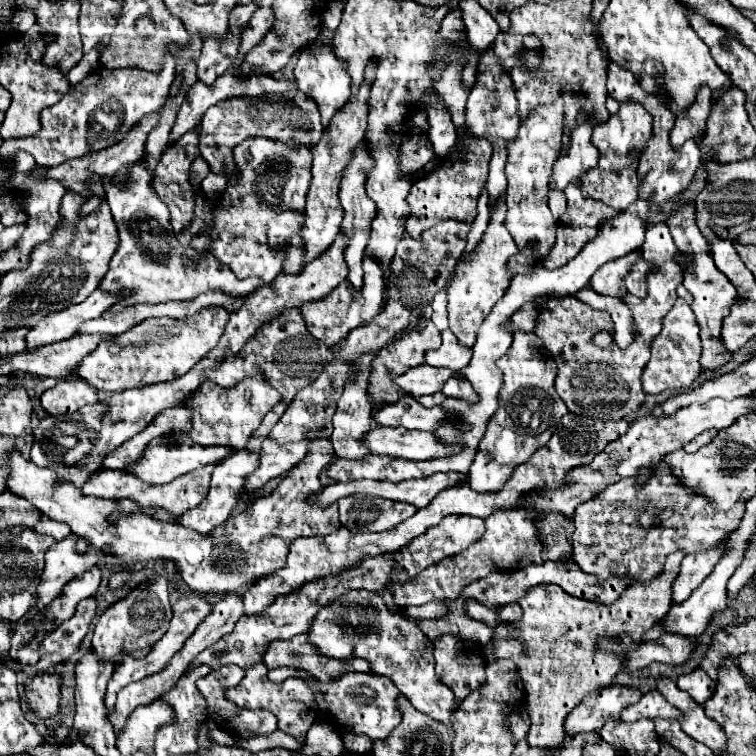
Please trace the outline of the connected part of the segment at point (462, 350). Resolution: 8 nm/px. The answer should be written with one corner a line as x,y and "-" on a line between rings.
444,330
442,332
442,346
438,350
426,352
426,364
460,372
462,368
468,366
470,356
472,356
472,348
462,346
450,330

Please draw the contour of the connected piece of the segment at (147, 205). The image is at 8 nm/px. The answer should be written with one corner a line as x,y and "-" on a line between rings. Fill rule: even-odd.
132,164
128,168
128,178
118,186
112,176
102,178
106,198
114,216
114,222
118,226
118,250
110,260
110,268
106,276
100,280
100,290
108,294
120,294
128,292
128,296
116,300
108,312
118,314
128,306
148,302
168,302
168,300
192,300
200,292
206,290
220,290
232,296
246,296
254,292
256,288
264,286
262,280
258,278
246,278
238,280
230,268
224,264
218,264
210,252
200,252
194,248
184,248
174,240
172,236
172,226
170,226
170,216
166,204
160,200
152,186
152,176
142,168
140,164
-
160,212
160,216
158,216
-
122,244
132,244
128,248
122,248
-
158,246
158,248
154,248

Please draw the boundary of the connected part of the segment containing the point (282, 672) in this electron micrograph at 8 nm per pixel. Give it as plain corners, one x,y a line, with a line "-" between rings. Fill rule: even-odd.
278,666
278,668
268,672
268,678
274,680
274,682
282,682
284,678
290,678
290,676
304,680
312,688
314,696
318,692
316,704
318,704
318,708
324,706
324,712
322,712
324,718
330,718
330,720
334,718
338,724
348,726
356,734
366,734
372,740
386,738
400,724
400,720
402,720
402,714
398,712
398,706
396,706
396,696
400,694
398,688
390,680
386,680
382,676
376,676
372,672
368,672
368,674
362,674
362,672
344,672
342,676
334,678
330,682
318,682
318,680
314,680
314,676
310,672
298,670
298,668
290,668
290,666
-
322,690
324,690
324,702
320,700
320,692
-
358,694
366,696
366,704
356,702

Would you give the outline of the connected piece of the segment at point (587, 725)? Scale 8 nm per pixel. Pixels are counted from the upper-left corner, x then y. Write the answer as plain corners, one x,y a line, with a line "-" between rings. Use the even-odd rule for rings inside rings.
610,686
600,694
594,694
582,704
578,704
564,720
564,730
568,736
580,732
598,732
604,722
618,720
622,708
640,700
640,692
626,686

